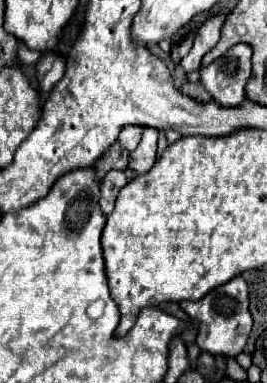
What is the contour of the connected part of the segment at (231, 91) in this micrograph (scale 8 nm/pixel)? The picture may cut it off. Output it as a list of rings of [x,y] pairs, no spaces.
[[[237,44],[217,58],[213,64],[201,68],[201,84],[223,106],[237,106],[245,98],[245,84],[251,76],[251,48]]]

